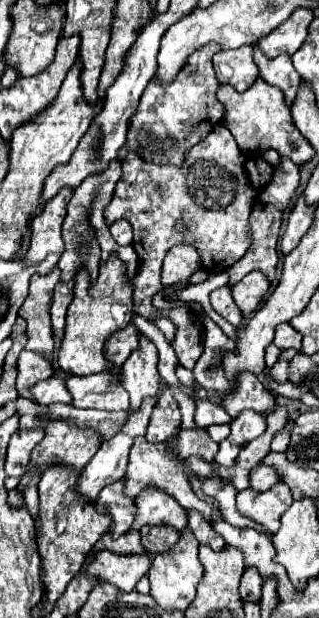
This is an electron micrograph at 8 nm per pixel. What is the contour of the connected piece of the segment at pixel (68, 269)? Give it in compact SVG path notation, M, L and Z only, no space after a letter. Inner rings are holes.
M113 159L109 163L109 167L99 173L99 175L90 175L73 191L73 197L69 201L67 206L67 217L64 219L63 223L63 241L65 244L65 252L62 253L60 260L58 262L58 267L61 271L61 280L68 282L74 279L74 276L78 269L81 267L81 261L79 259L79 249L83 243L89 241L89 233L93 229L97 241L99 241L99 247L101 247L101 257L103 261L107 261L111 257L111 253L117 253L119 258L126 264L127 268L127 279L131 281L137 273L139 260L137 253L132 245L119 246L115 243L115 239L111 237L109 233L109 227L105 225L105 219L103 219L103 209L107 207L107 203L111 201L111 195L113 195L113 189L115 189L115 183L119 181L121 177L121 161ZM133 267L133 269L131 269Z

